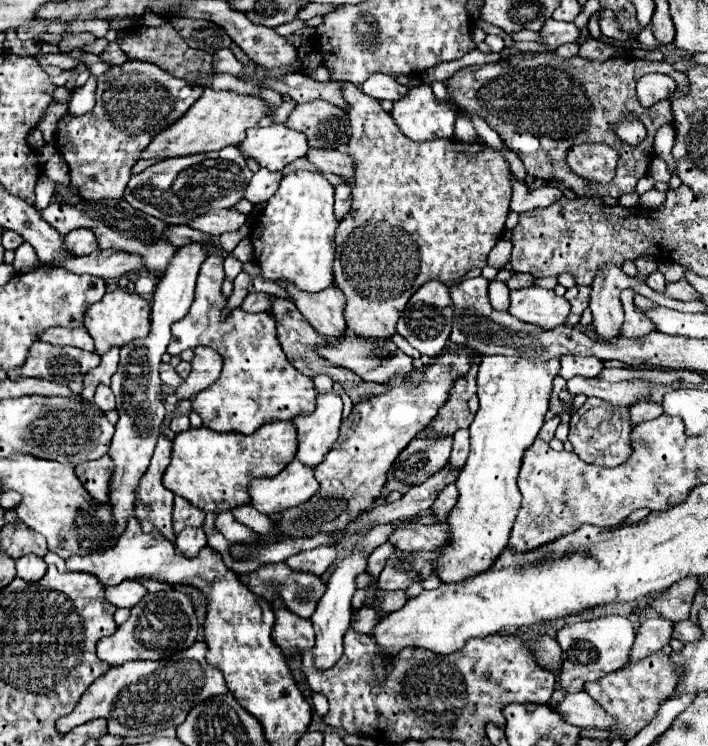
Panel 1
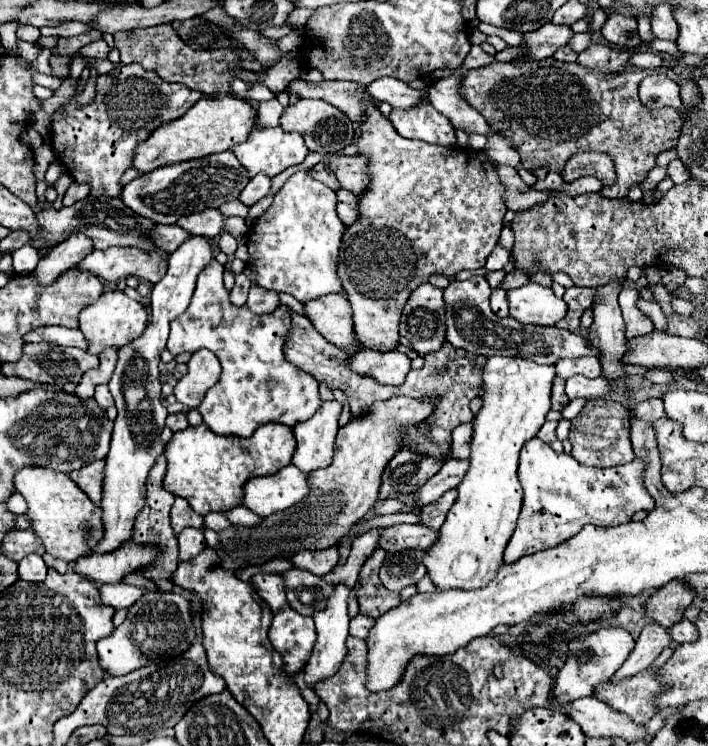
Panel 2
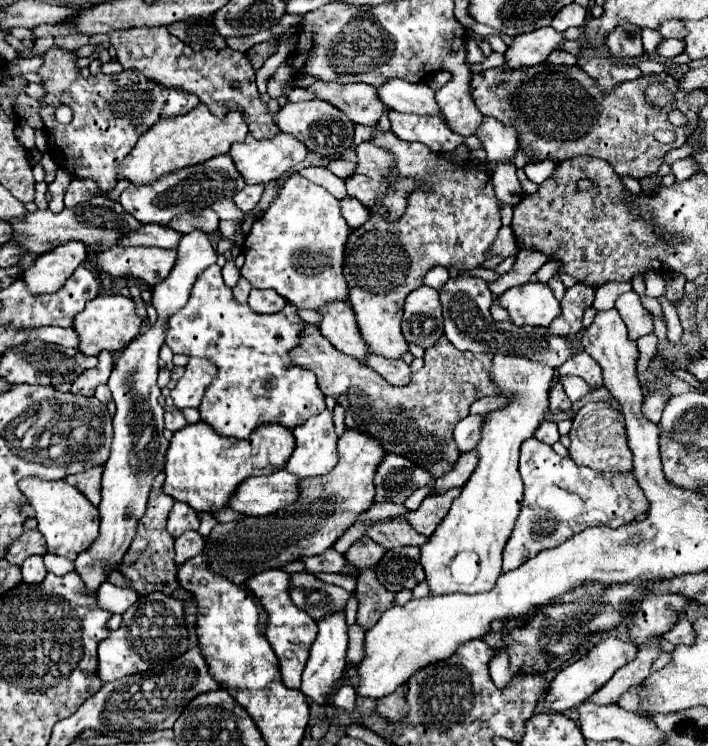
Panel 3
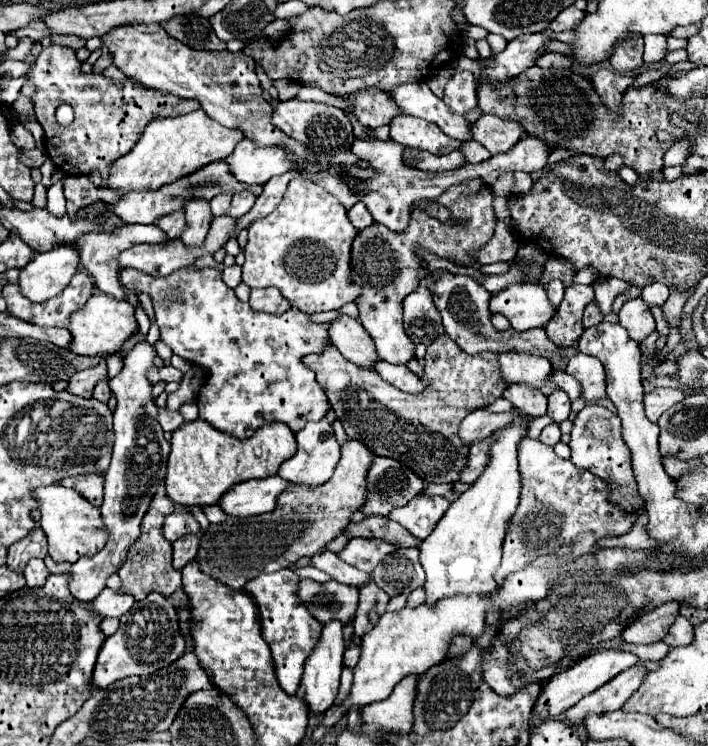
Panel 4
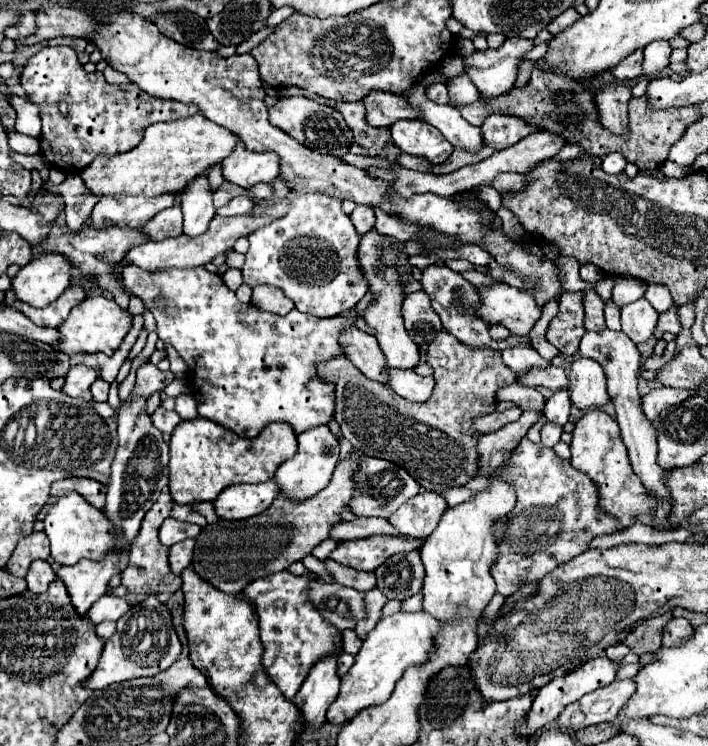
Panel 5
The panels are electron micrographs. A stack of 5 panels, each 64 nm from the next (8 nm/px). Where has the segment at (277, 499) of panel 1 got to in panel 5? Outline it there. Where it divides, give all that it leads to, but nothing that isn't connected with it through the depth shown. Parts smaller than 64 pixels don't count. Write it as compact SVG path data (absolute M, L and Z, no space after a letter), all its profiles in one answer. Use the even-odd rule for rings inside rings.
M266 480L260 484L236 484L228 486L214 500L214 508L224 520L244 520L266 512L278 492L280 486L276 480Z

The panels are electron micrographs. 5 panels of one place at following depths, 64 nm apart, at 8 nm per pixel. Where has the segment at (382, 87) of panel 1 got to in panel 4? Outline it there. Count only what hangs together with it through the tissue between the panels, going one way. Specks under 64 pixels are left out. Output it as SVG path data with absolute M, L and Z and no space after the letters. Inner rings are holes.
M414 82L414 84L398 84L388 92L390 100L404 112L410 116L418 116L424 118L428 122L438 124L448 136L458 138L462 142L472 138L472 130L468 126L468 122L458 116L452 114L444 102L426 86L426 82Z

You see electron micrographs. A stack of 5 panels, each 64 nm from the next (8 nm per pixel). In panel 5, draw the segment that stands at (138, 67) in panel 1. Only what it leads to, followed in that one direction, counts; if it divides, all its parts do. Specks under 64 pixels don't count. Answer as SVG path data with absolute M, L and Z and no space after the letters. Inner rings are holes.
M44 46L32 56L20 76L28 98L38 104L42 118L40 152L44 160L62 172L80 174L94 158L112 158L140 144L144 130L154 122L186 118L198 112L196 104L148 96L136 84L108 84L102 72L88 74L78 61L77 53L68 46ZM58 104L68 104L68 118L62 118Z

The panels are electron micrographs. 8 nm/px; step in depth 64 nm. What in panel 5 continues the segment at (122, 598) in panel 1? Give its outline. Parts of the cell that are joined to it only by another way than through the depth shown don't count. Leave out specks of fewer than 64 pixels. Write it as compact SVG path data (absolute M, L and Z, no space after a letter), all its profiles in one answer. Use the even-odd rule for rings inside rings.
M104 594L100 600L96 600L92 604L92 608L88 610L88 618L94 624L100 624L102 620L118 620L128 610L130 610L130 604L124 598L118 598L118 596L112 596L112 594Z

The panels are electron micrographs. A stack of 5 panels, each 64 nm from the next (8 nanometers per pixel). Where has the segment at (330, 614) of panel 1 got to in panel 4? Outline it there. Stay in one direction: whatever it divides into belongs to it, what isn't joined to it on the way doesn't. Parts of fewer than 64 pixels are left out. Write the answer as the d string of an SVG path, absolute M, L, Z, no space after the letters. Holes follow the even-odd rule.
M330 620L324 624L322 628L322 634L320 634L320 640L318 644L314 646L312 654L308 656L306 660L306 666L304 666L304 674L302 674L302 684L298 688L298 696L308 702L310 710L312 712L326 712L336 694L338 694L338 686L340 686L340 672L342 672L342 660L344 660L344 650L346 650L346 644L344 644L344 634L342 634L342 622L340 620Z

